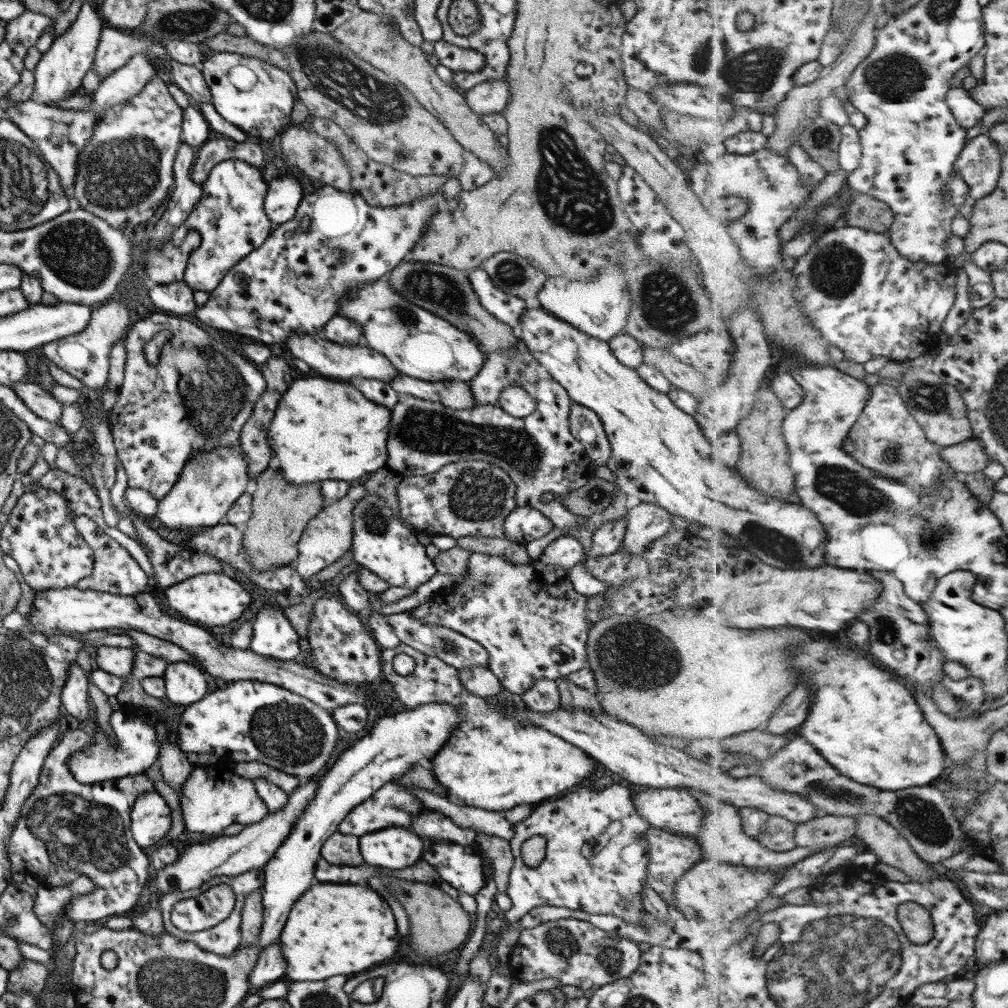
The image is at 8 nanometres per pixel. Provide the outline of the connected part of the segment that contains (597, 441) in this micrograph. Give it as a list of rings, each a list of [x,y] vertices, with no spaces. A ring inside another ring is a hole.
[[[574,404],[568,412],[569,432],[583,446],[594,466],[603,466],[610,456],[610,446],[598,416],[588,408]]]

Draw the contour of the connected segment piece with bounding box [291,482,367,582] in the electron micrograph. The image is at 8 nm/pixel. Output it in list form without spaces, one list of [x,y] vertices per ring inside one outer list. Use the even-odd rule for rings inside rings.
[[[351,483],[345,496],[339,497],[339,500],[332,501],[331,504],[325,505],[319,510],[315,517],[307,521],[301,536],[297,543],[297,556],[291,566],[294,568],[302,579],[309,582],[309,578],[313,578],[313,574],[319,572],[325,566],[329,566],[335,562],[337,558],[343,556],[344,552],[350,550],[351,529],[353,529],[353,521],[351,521],[352,507],[367,493],[366,489],[358,483]]]

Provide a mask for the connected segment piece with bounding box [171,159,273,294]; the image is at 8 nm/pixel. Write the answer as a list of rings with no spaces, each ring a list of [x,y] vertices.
[[[227,159],[215,164],[205,181],[200,184],[201,197],[199,197],[199,201],[195,203],[195,207],[191,209],[185,221],[173,232],[171,239],[173,246],[179,247],[190,230],[197,231],[199,237],[201,237],[199,246],[188,253],[186,268],[182,277],[182,282],[192,291],[201,291],[208,294],[211,290],[214,290],[227,270],[239,263],[239,260],[242,260],[251,250],[258,248],[273,230],[264,210],[268,175],[268,171],[264,168],[254,167],[237,159]]]

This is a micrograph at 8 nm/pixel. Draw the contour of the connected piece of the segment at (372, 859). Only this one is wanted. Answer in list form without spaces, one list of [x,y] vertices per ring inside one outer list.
[[[387,827],[358,836],[364,863],[399,870],[420,860],[421,838],[405,827]]]

